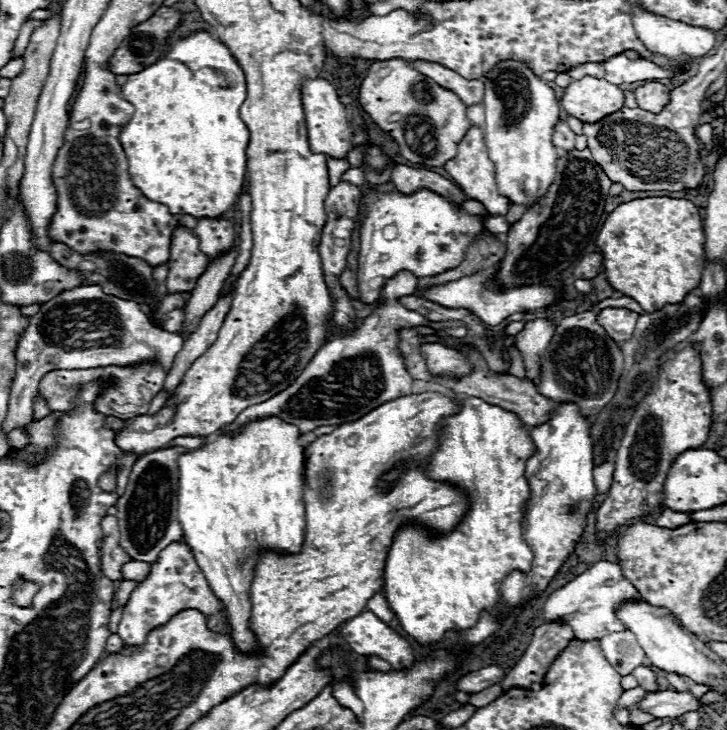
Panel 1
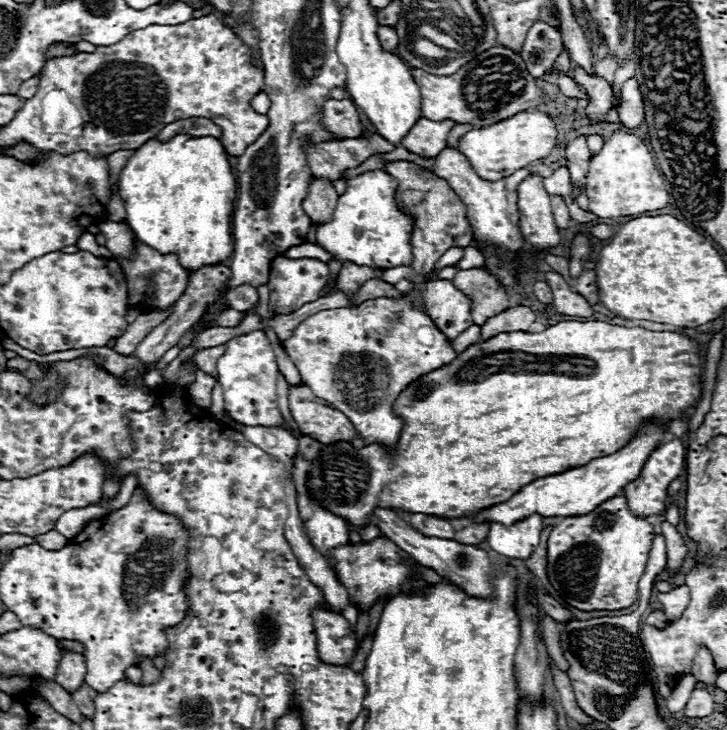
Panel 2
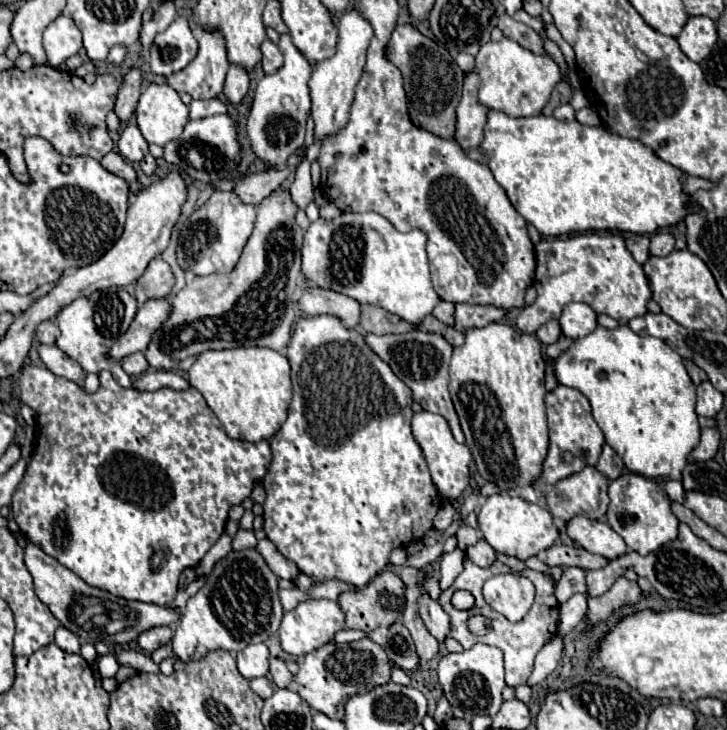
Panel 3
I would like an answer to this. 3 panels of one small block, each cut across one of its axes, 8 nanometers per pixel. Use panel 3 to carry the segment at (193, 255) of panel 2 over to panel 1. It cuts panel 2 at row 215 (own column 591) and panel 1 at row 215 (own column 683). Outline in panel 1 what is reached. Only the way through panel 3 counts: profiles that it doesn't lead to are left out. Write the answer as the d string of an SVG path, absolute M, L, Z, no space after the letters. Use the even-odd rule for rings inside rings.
M206 32L192 34L190 38L176 42L170 48L170 52L166 56L162 56L154 66L144 68L138 74L130 74L128 82L122 86L122 96L134 106L132 120L122 128L122 134L120 134L120 142L124 146L126 158L128 158L128 172L130 172L130 178L134 182L134 186L148 200L168 206L172 216L190 214L194 218L218 218L218 214L224 214L226 210L230 210L234 206L234 202L238 200L238 196L244 192L244 186L246 186L244 184L246 182L246 148L248 148L248 142L250 142L250 132L248 132L246 124L240 120L240 106L246 100L246 80L244 80L244 74L242 74L238 62L230 56L228 48L224 44L220 44L218 40L214 40Z

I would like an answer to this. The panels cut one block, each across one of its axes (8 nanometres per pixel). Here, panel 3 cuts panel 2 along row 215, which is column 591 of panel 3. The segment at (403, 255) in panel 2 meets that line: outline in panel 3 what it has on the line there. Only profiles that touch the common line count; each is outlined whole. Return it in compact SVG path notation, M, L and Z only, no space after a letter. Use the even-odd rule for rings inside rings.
M598 326L592 334L578 338L558 360L556 378L560 384L580 390L592 406L592 416L604 432L606 444L616 450L630 472L642 474L646 478L680 480L686 466L686 458L698 444L700 426L696 420L696 388L684 368L684 360L676 350L652 336L638 336L630 326L620 326L616 330Z

